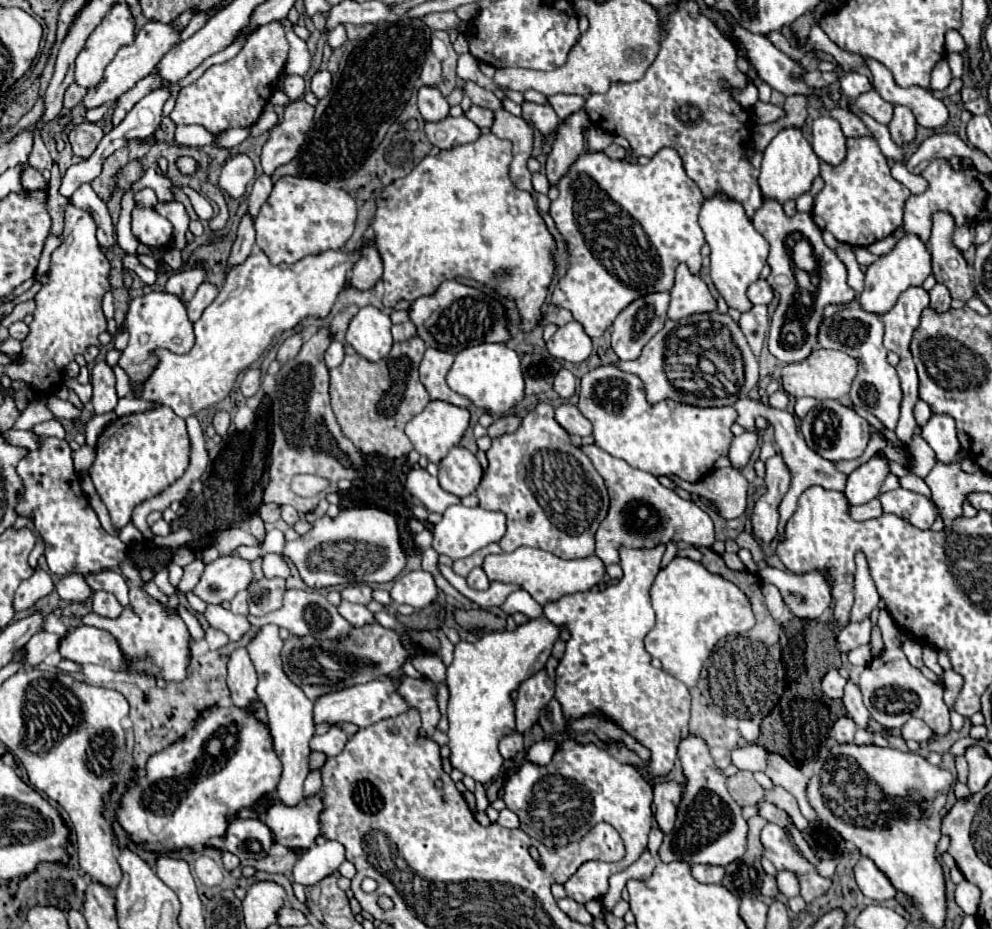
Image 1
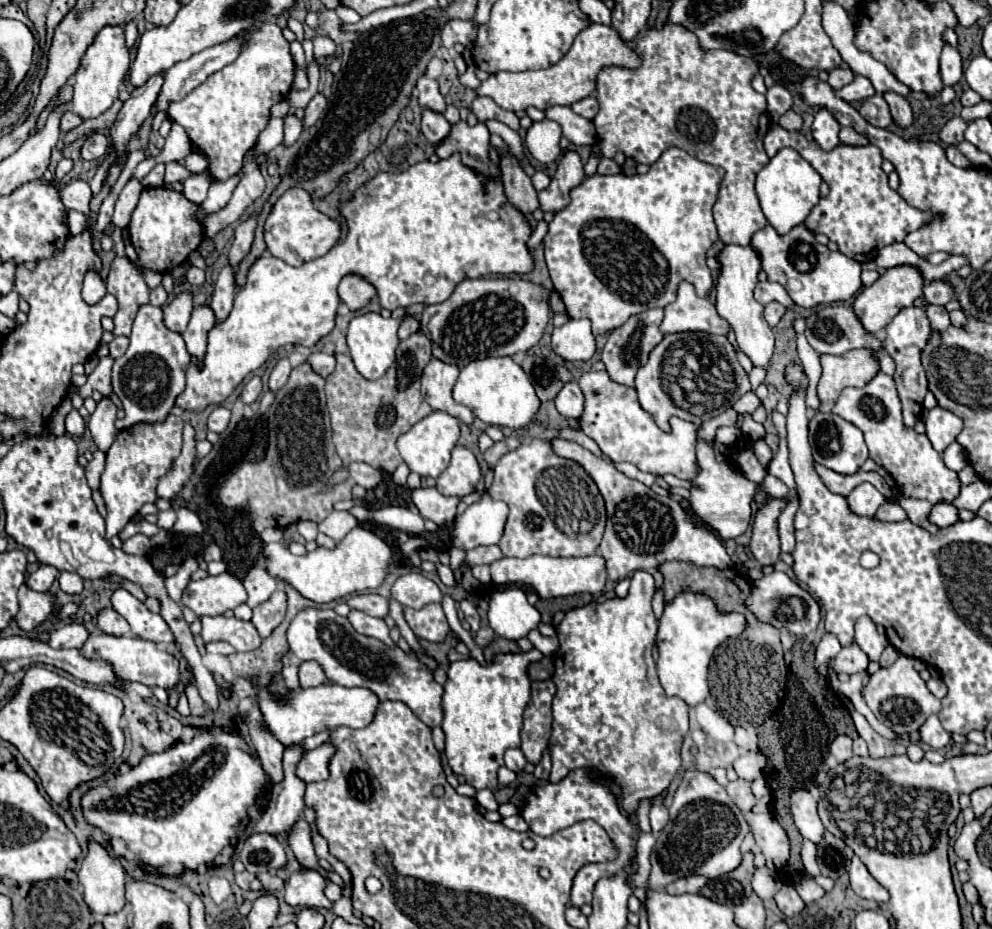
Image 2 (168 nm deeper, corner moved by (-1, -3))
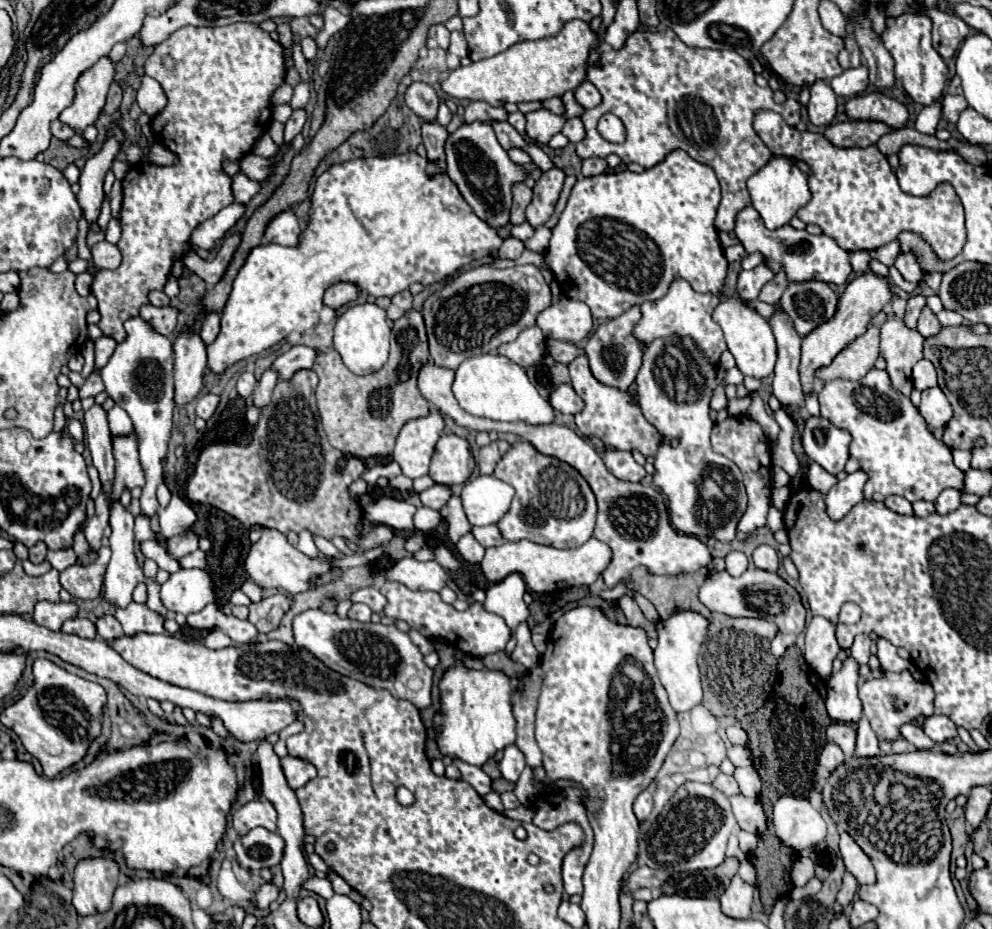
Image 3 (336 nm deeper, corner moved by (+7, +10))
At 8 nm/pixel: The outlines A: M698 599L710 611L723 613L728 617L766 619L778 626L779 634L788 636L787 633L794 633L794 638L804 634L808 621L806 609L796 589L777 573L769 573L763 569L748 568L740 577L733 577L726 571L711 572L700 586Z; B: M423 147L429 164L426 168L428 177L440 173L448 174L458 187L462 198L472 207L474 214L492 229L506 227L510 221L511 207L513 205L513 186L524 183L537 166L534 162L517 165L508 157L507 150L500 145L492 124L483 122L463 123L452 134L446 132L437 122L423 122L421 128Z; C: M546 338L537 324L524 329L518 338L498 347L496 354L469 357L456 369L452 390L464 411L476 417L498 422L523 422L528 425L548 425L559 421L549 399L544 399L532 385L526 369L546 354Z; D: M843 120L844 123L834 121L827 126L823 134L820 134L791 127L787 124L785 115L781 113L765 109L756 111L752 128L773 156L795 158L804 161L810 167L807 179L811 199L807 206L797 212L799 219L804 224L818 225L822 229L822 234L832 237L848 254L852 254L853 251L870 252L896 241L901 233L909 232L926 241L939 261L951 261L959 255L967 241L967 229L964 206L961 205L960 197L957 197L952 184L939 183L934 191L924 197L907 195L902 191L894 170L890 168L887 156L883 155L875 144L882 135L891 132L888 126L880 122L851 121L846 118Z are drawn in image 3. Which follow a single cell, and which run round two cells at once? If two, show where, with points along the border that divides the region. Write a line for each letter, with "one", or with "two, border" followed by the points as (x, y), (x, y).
A: one
B: two, border (449, 134), (444, 141), (445, 172)
C: two, border (496, 354), (507, 356), (525, 369)
D: two, border (823, 133), (828, 140), (841, 148), (864, 148), (869, 144), (874, 144)

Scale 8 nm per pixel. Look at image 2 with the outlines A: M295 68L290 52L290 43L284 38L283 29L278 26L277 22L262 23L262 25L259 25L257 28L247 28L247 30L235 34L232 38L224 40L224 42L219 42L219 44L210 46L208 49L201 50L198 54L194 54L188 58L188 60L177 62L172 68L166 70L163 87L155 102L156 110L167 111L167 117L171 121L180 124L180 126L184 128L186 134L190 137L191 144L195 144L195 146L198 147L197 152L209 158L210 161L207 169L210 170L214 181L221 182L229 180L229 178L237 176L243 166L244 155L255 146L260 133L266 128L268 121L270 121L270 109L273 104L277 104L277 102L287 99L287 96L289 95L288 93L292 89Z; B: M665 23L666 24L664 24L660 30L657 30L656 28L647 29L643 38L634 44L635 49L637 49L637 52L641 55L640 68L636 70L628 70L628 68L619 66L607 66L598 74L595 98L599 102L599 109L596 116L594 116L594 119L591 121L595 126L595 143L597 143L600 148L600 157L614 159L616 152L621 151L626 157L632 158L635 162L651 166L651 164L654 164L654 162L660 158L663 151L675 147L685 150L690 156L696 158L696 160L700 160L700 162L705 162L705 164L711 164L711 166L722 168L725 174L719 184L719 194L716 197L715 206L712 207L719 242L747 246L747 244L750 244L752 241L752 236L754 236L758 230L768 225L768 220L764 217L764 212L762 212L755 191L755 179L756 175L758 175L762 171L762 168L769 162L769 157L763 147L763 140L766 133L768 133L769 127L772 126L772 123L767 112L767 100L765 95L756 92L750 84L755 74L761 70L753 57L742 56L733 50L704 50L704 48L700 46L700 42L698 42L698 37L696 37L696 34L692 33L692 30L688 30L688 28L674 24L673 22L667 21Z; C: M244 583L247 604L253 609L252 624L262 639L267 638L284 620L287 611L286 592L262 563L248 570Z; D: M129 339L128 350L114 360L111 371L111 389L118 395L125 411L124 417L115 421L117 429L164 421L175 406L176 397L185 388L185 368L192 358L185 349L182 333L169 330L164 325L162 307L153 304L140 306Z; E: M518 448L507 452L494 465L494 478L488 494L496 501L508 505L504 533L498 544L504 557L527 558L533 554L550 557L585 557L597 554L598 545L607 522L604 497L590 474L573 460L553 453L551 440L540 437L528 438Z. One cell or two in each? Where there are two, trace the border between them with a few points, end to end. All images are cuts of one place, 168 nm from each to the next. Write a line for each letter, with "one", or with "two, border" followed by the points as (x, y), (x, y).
A: two, border (256, 28), (230, 63), (214, 71), (167, 110)
B: one
C: two, border (278, 586), (266, 600), (256, 605), (253, 609)
D: one
E: one

